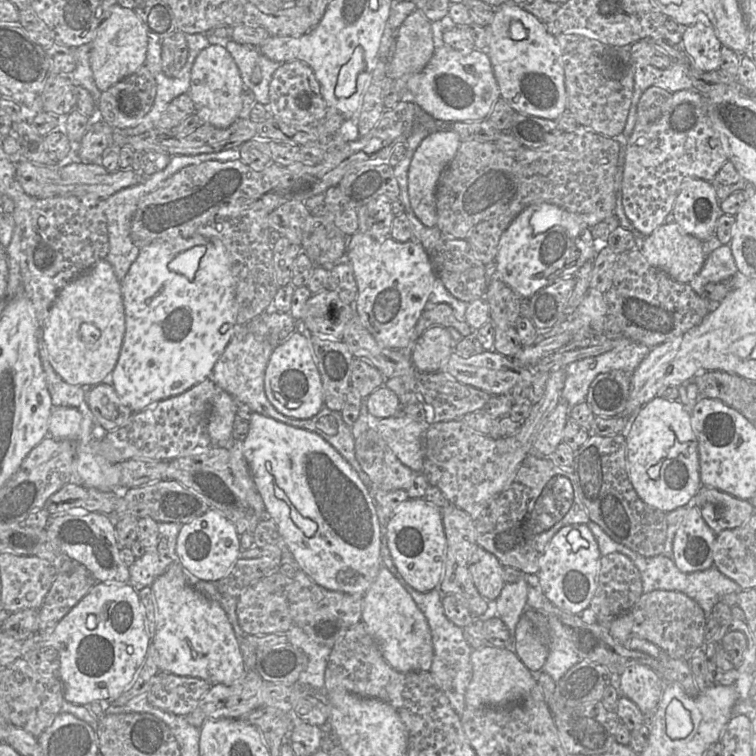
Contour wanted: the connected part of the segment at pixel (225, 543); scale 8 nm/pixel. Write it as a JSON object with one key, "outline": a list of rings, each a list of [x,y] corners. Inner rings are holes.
{"outline":[[[213,508],[202,516],[184,523],[177,537],[177,563],[188,575],[198,580],[216,582],[226,577],[240,558],[241,551],[240,535],[234,524]]]}

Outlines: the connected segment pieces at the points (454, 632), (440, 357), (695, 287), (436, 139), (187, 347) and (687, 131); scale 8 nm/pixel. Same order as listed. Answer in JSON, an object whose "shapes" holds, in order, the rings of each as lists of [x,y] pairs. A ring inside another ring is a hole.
{"shapes":[[[[376,508],[377,515],[380,519],[380,554],[381,554],[381,566],[386,567],[395,578],[401,583],[406,591],[411,595],[418,608],[424,614],[432,636],[432,643],[434,649],[433,661],[430,669],[430,673],[434,677],[435,681],[442,689],[444,694],[449,699],[451,707],[455,712],[461,716],[466,708],[465,695],[467,687],[472,677],[472,663],[471,653],[472,647],[465,640],[463,630],[461,627],[452,623],[445,615],[442,596],[443,593],[439,588],[435,588],[428,592],[419,592],[408,585],[402,578],[397,568],[395,567],[389,548],[387,544],[386,526],[391,515],[385,515],[382,509]]],[[[441,325],[428,328],[416,341],[411,360],[414,367],[423,373],[440,372],[454,352],[449,330]]],[[[712,243],[708,250],[702,268],[688,284],[696,294],[706,299],[705,287],[709,283],[729,281],[738,273],[729,244]]],[[[450,127],[438,129],[424,138],[413,154],[408,170],[409,199],[415,215],[427,227],[437,226],[437,186],[442,172],[454,158],[461,142],[460,135]]],[[[202,236],[152,243],[139,250],[120,285],[125,333],[119,358],[106,383],[112,384],[123,403],[139,412],[209,378],[237,329],[236,282],[225,246]]],[[[695,89],[672,93],[670,99],[664,104],[660,117],[653,122],[642,122],[637,118],[631,135],[625,140],[622,204],[627,218],[643,236],[650,235],[663,225],[665,218],[672,212],[679,190],[686,181],[702,179],[712,182],[728,160],[726,147],[722,144],[720,135],[708,114],[707,99]]]]}

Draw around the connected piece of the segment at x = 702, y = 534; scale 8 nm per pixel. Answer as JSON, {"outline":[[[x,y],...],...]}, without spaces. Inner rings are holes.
{"outline":[[[689,507],[676,530],[672,560],[683,573],[713,566],[716,534],[705,523],[697,507]]]}

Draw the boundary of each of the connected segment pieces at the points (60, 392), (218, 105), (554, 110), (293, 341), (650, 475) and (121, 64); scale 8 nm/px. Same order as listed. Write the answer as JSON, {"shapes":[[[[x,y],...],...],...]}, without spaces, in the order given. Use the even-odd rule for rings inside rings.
{"shapes":[[[[42,330],[38,333],[38,348],[41,364],[45,374],[51,402],[54,407],[75,407],[87,404],[86,388],[71,385],[64,381],[49,362],[46,344],[42,338]]],[[[211,45],[200,52],[191,71],[189,95],[200,121],[219,129],[231,126],[244,116],[243,81],[237,64],[229,51],[220,45]]],[[[512,3],[497,8],[490,28],[488,55],[500,96],[516,113],[557,120],[567,109],[567,91],[563,56],[556,37],[536,16]]],[[[295,330],[276,346],[265,371],[264,389],[276,410],[294,419],[309,419],[324,407],[322,380],[307,337]]],[[[655,397],[628,418],[628,475],[637,495],[664,513],[693,501],[701,487],[698,442],[691,417],[678,400]]],[[[118,4],[100,24],[91,43],[90,64],[95,83],[101,92],[145,65],[149,34],[134,10]]]]}

